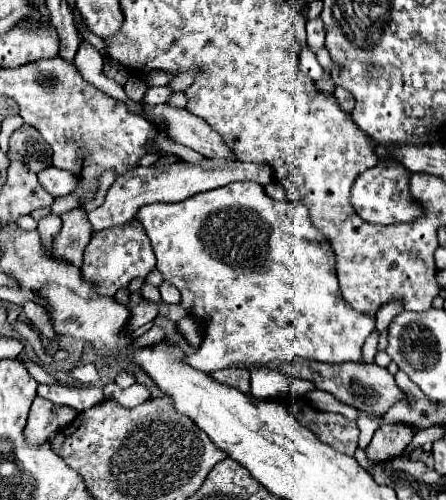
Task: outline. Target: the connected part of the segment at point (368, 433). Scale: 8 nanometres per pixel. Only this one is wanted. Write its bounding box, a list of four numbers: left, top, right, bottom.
[358,410,382,448]

